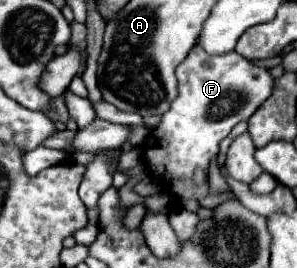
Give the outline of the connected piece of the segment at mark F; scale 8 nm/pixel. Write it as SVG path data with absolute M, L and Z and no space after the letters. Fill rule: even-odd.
M192 48L186 60L176 68L176 78L178 78L178 96L172 102L170 110L162 114L162 122L158 124L156 130L152 130L148 138L150 148L160 148L164 152L162 156L162 168L158 168L158 150L146 150L144 160L148 168L152 170L154 176L174 176L174 178L164 178L170 182L170 190L174 192L176 198L202 198L208 194L208 184L194 186L192 184L192 172L196 168L208 168L210 160L218 156L218 144L230 134L230 130L238 124L248 120L260 104L272 94L274 90L274 78L270 76L266 66L256 66L250 60L242 58L236 52L226 52L226 54L214 54L210 56L202 48Z

